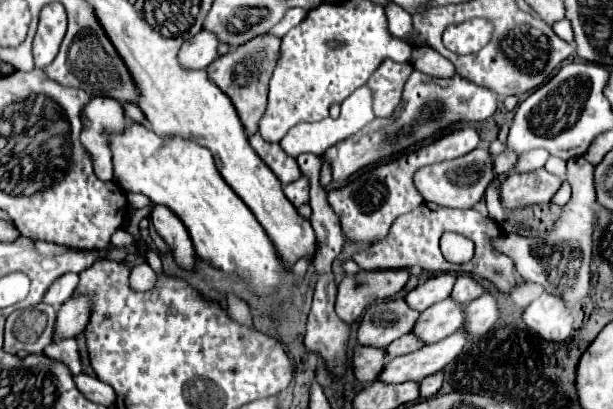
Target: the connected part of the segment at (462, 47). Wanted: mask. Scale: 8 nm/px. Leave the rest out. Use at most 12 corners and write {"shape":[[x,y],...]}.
{"shape":[[475,18],[448,28],[444,46],[472,54],[485,46],[492,24]]}

